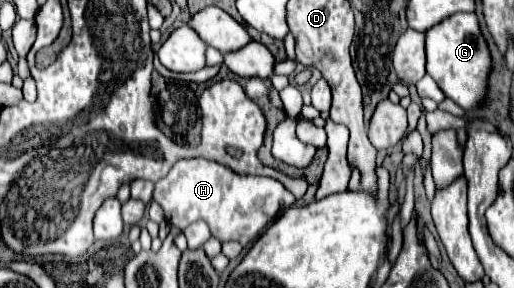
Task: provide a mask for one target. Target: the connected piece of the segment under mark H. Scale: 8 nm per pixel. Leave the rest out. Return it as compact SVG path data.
M181 159L155 183L153 201L163 207L167 223L177 229L203 219L219 241L239 241L243 247L249 247L277 219L277 213L295 203L295 197L271 177L237 175L209 159Z

